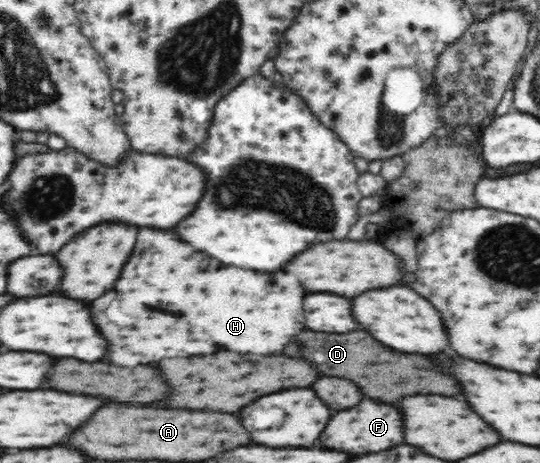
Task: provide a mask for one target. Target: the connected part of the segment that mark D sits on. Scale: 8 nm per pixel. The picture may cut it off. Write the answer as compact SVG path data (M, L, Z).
M305 330L291 338L291 342L285 346L285 354L311 362L323 377L351 380L361 388L363 396L369 396L369 400L395 404L397 400L401 400L401 396L413 396L413 392L443 396L455 396L457 392L461 392L461 388L457 388L457 380L453 380L453 376L445 376L445 372L437 372L437 368L433 368L433 360L429 360L427 356L399 356L401 352L377 344L377 340L373 340L363 330L353 334Z

